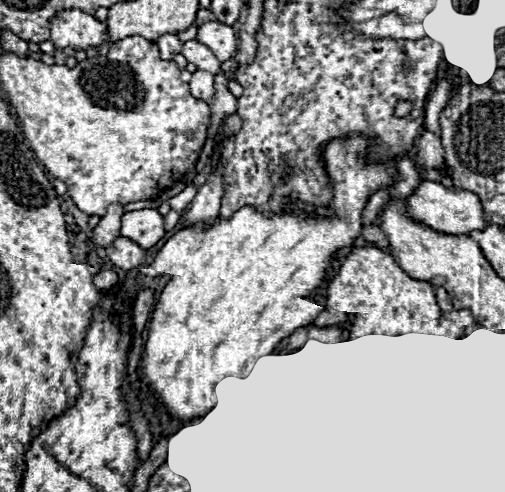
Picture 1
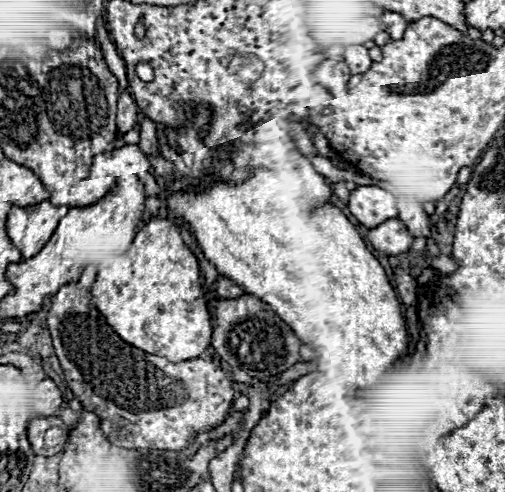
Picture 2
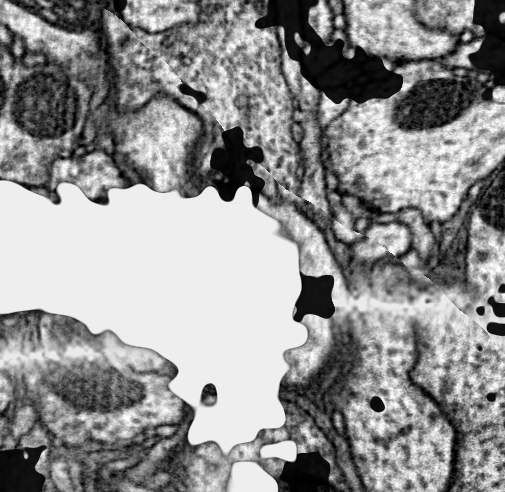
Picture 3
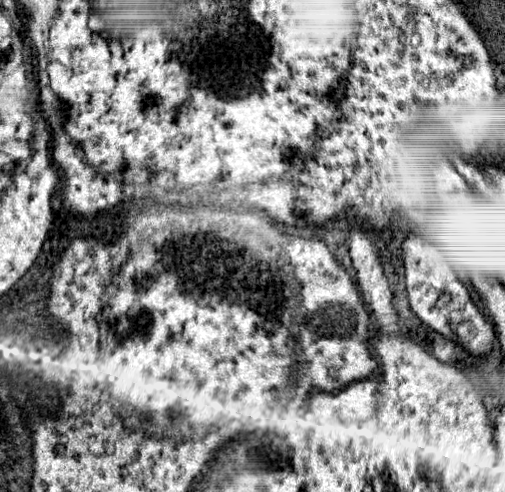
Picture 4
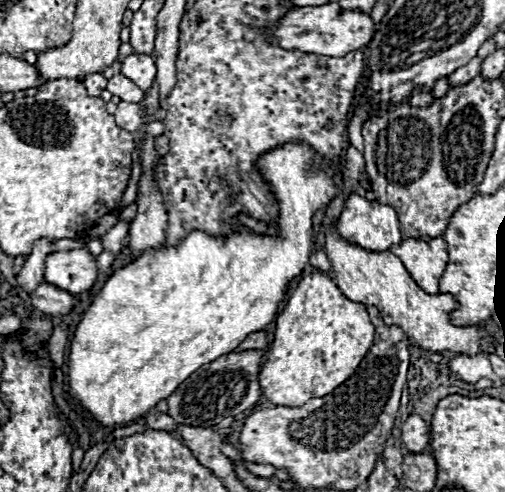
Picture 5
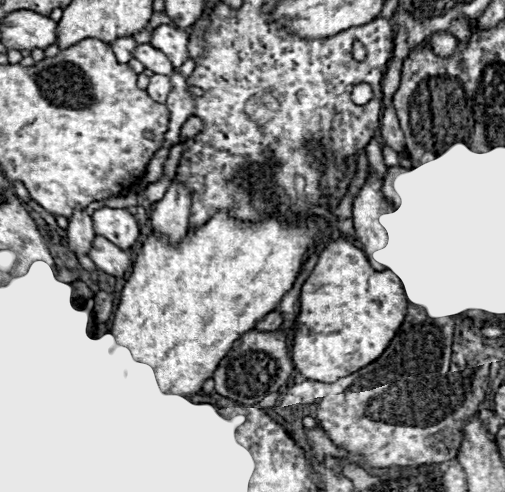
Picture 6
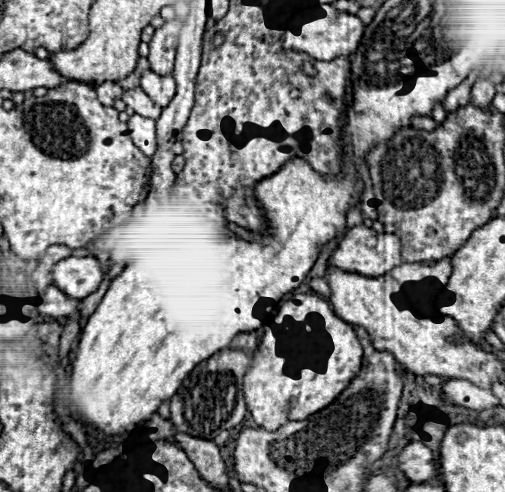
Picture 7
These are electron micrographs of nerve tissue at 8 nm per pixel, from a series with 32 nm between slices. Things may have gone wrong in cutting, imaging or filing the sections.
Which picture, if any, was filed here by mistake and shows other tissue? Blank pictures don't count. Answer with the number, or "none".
4

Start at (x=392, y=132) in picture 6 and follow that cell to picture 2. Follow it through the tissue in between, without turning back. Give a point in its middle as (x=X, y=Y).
(x=126, y=118)

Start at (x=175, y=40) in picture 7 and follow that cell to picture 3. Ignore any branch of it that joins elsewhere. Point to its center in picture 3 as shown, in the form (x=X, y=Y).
(x=315, y=17)

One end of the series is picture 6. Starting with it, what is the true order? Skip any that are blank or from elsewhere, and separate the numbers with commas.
6, 2, 1, 5, 3, 7

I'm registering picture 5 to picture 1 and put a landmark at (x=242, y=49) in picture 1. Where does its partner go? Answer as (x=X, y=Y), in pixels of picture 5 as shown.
(x=161, y=74)

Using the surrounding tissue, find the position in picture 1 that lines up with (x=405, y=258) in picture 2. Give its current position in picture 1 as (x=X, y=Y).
(x=142, y=279)

